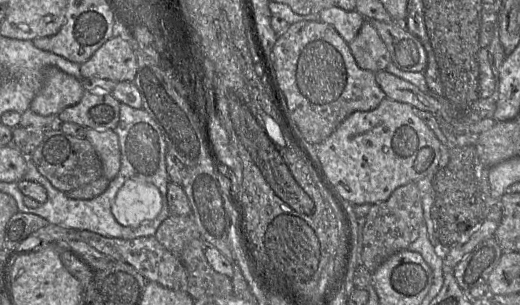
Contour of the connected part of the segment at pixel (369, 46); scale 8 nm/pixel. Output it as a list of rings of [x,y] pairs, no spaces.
[[[365,19],[357,36],[348,44],[357,65],[364,70],[386,70],[391,56],[370,20]]]

